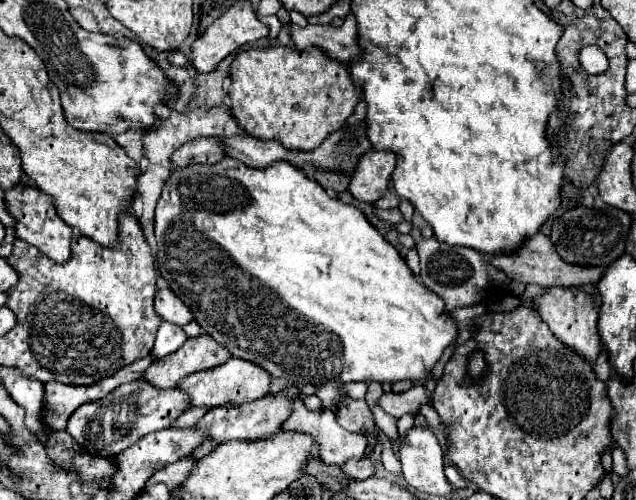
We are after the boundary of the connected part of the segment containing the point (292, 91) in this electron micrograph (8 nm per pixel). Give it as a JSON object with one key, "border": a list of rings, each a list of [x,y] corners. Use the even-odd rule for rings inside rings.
{"border":[[[262,47],[240,51],[230,67],[230,111],[258,139],[280,139],[288,149],[312,151],[330,131],[340,129],[354,113],[362,89],[352,83],[346,63],[330,59],[322,49]]]}

